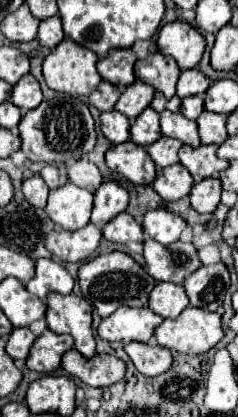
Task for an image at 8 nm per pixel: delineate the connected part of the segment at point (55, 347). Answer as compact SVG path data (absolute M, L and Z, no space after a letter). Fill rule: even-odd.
M46 328L42 336L38 336L36 342L32 344L26 366L42 374L52 372L60 366L64 352L68 352L72 346L74 346L74 340L70 334L56 334Z

